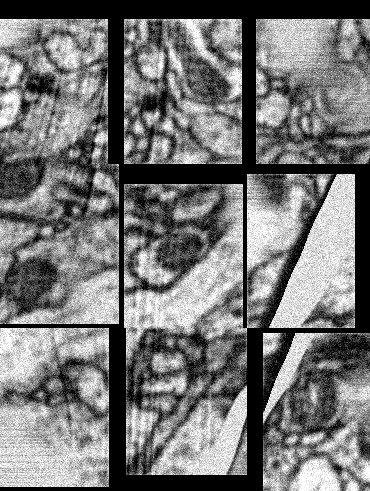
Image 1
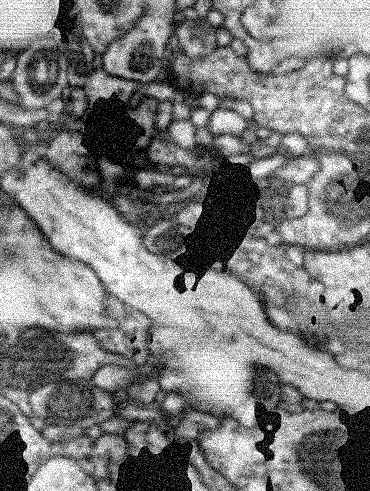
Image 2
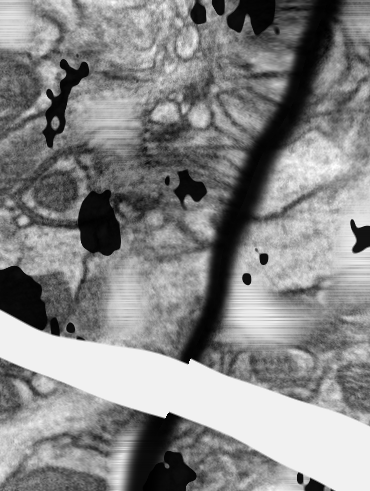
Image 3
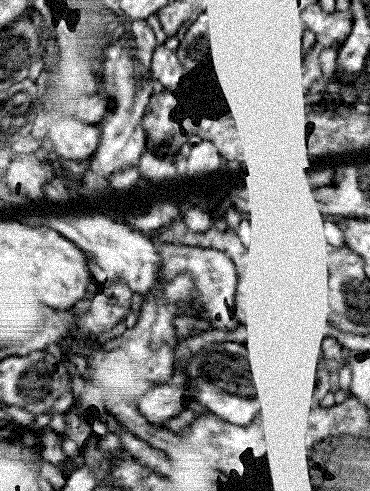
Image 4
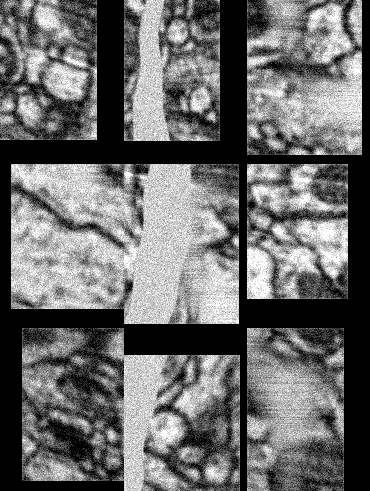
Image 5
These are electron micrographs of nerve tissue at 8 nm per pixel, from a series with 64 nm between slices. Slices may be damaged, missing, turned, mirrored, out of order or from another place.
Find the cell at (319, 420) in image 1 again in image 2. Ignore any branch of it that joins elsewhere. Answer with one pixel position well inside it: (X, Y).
(71, 402)

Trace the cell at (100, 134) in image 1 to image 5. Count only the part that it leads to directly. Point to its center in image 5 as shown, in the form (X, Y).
(200, 99)

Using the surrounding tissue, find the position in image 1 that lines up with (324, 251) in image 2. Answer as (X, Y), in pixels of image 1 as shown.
(26, 220)

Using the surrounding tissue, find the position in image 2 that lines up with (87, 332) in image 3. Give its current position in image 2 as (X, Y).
(324, 351)

